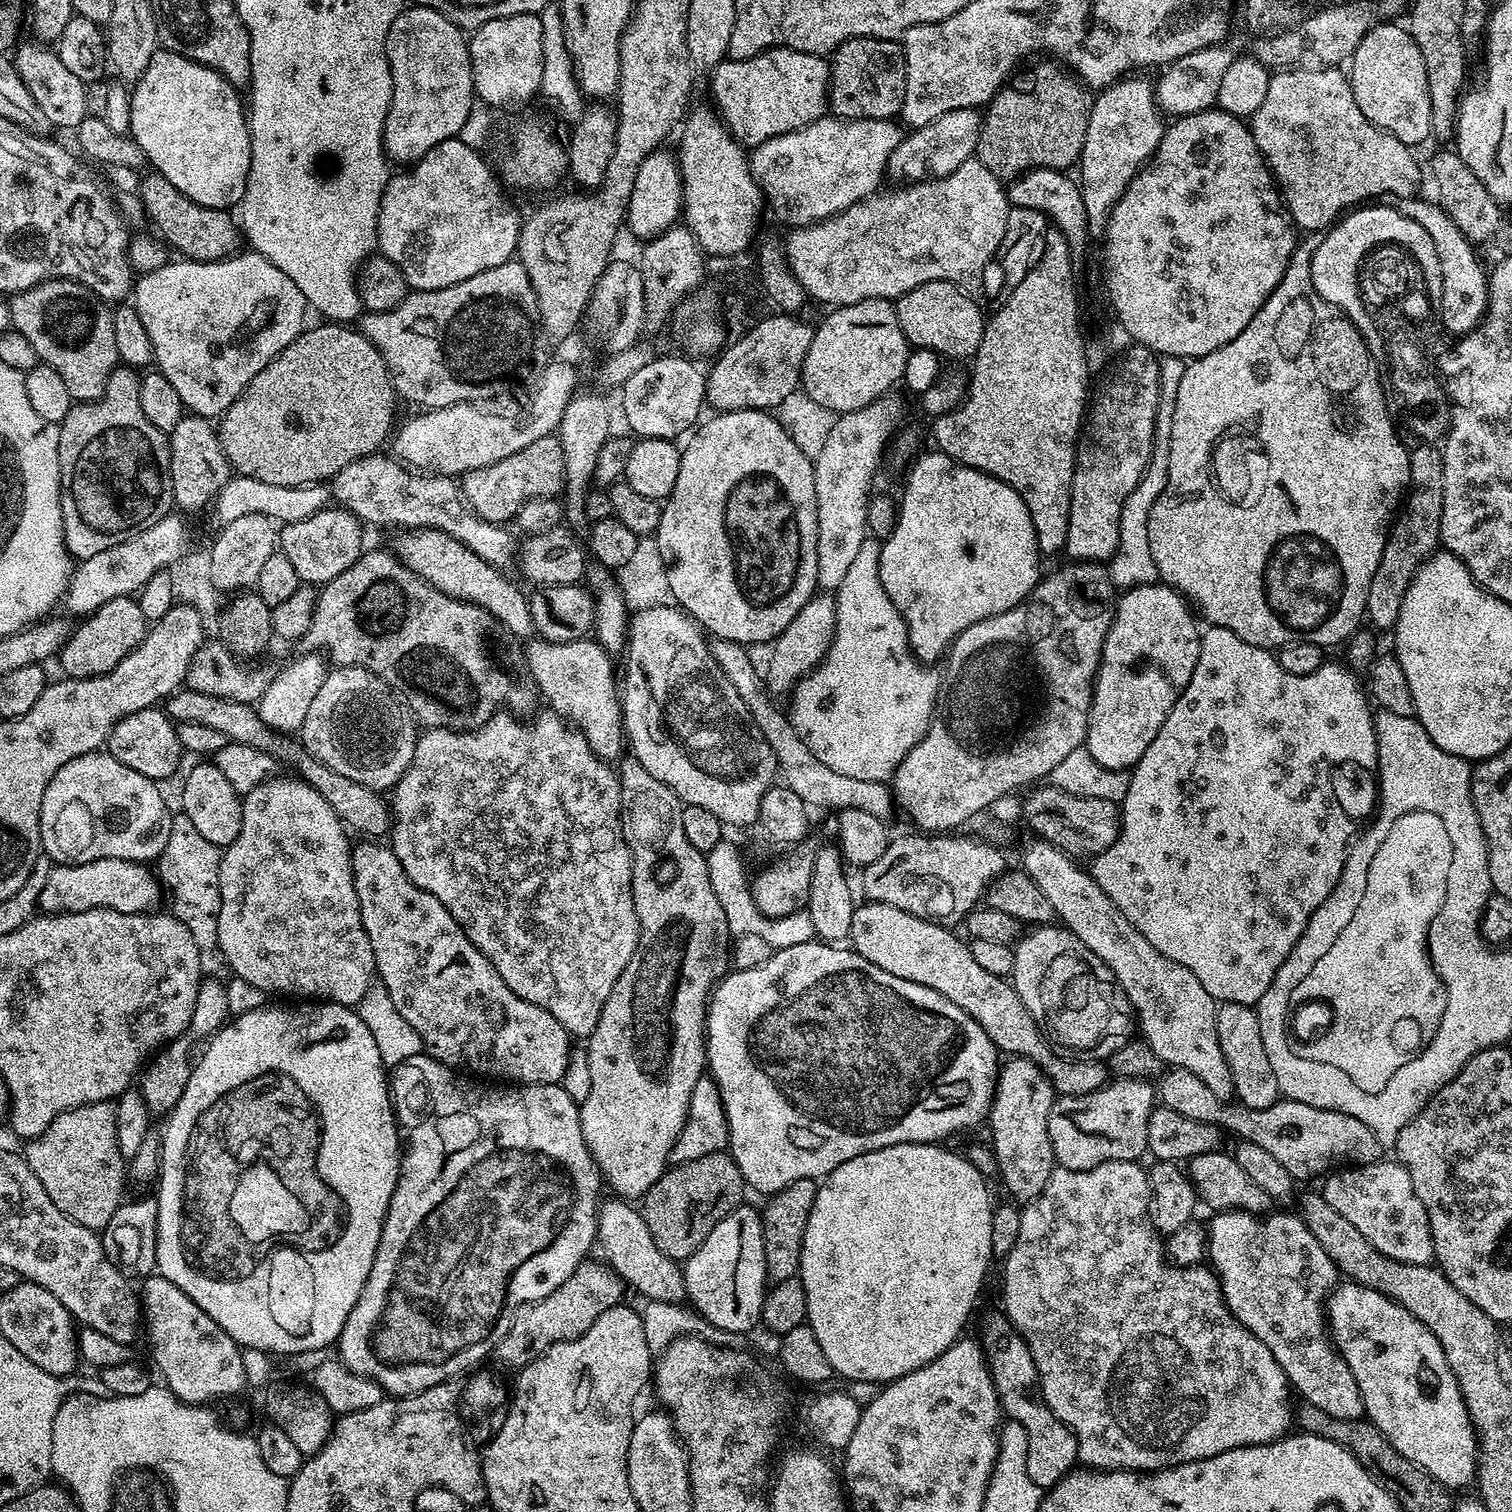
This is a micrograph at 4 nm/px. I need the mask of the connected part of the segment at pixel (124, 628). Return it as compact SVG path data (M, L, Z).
M123 596L103 604L97 612L83 617L73 627L71 636L58 653L60 668L65 677L81 680L91 676L105 676L122 658L126 658L144 641L150 624L140 609L139 599Z

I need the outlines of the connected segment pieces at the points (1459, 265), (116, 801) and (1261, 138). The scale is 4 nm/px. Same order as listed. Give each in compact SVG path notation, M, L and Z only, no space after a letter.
M1433 206L1433 208L1424 208L1418 212L1418 219L1421 224L1431 226L1435 231L1432 232L1432 241L1436 244L1436 253L1438 254L1438 262L1441 263L1441 302L1438 305L1438 320L1445 328L1448 327L1453 332L1453 337L1460 338L1465 334L1473 332L1484 317L1484 310L1488 306L1488 278L1489 273L1484 272L1484 264L1476 257L1474 245L1472 241L1461 234L1456 229L1454 222L1444 213L1443 208Z
M107 751L82 754L46 786L40 815L40 847L56 864L85 864L102 858L159 861L172 833L173 813L159 792L157 781L122 766Z
M1297 66L1289 67L1287 70L1273 71L1268 78L1266 98L1263 100L1262 106L1258 106L1258 110L1250 118L1250 131L1254 142L1263 154L1264 161L1268 163L1268 167L1272 170L1273 177L1283 195L1284 204L1288 207L1288 212L1292 216L1292 222L1297 229L1308 234L1323 233L1329 226L1337 223L1341 214L1347 213L1365 202L1375 201L1372 200L1375 196L1412 196L1416 192L1416 187L1420 184L1420 168L1416 165L1415 158L1412 157L1413 149L1407 144L1398 142L1398 138L1394 138L1389 132L1384 132L1369 122L1366 114L1362 114L1362 110L1358 110L1358 102L1354 102L1351 79L1345 73L1343 76L1340 71L1339 67L1315 66Z

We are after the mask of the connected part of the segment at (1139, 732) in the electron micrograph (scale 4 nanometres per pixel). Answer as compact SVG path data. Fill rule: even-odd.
M1143 584L1127 589L1121 596L1124 597L1116 600L1112 625L1102 646L1100 668L1092 685L1092 711L1088 714L1086 737L1086 747L1095 762L1112 771L1131 769L1142 758L1146 746L1154 742L1154 734L1162 730L1162 722L1166 722L1174 702L1178 702L1182 690L1190 682L1190 674L1194 674L1198 651L1197 617L1189 601L1180 593L1173 592L1169 584Z

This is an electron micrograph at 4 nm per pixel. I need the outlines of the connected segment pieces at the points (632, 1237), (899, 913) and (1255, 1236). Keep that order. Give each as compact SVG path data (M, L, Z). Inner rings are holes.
M624 1198L601 1199L596 1209L596 1244L604 1251L603 1259L609 1268L624 1281L629 1289L641 1292L648 1300L657 1300L660 1304L676 1304L685 1299L684 1273L677 1261L671 1260L662 1250L658 1250L658 1242L650 1235L650 1226L646 1226L643 1211L639 1207L631 1208L629 1201Z
M864 902L852 913L850 948L866 958L866 962L886 970L886 974L906 978L906 982L918 982L918 986L930 986L930 990L938 990L942 998L950 998L958 1010L970 1014L970 1018L986 1030L986 1038L994 1042L997 1050L1035 1062L1057 1095L1081 1096L1109 1082L1110 1073L1101 1061L1068 1060L1057 1055L1011 983L1005 977L989 974L983 966L978 966L971 947L944 927L948 926L906 914L906 910L898 910L898 906Z
M1235 1210L1230 1212L1217 1211L1213 1215L1216 1217L1210 1222L1207 1221L1208 1251L1206 1256L1209 1261L1212 1259L1210 1267L1219 1279L1220 1293L1224 1295L1226 1306L1234 1314L1234 1318L1238 1318L1238 1322L1242 1322L1259 1340L1266 1342L1266 1350L1270 1350L1270 1354L1274 1354L1274 1362L1278 1362L1278 1366L1282 1366L1289 1385L1295 1391L1297 1388L1304 1395L1303 1399L1307 1403L1318 1406L1318 1410L1322 1410L1322 1414L1330 1414L1330 1418L1361 1419L1365 1415L1364 1396L1358 1390L1358 1382L1354 1378L1350 1366L1346 1366L1346 1358L1342 1358L1342 1354L1336 1351L1330 1339L1330 1329L1326 1319L1326 1301L1338 1283L1336 1263L1330 1258L1330 1254L1326 1254L1326 1250L1322 1250L1322 1246L1318 1246L1318 1238L1314 1238L1314 1234L1310 1234L1310 1230L1306 1230L1306 1226L1300 1221L1299 1215L1292 1213L1291 1216L1288 1212L1275 1212L1273 1211L1271 1214L1253 1214Z

